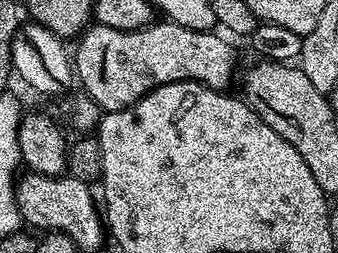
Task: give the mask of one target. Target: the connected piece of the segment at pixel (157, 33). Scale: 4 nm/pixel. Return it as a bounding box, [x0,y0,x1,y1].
[74,20,236,111]

